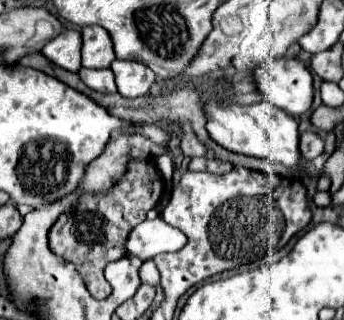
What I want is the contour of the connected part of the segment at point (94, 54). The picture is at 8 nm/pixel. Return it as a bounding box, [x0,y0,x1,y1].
[81,25,115,69]

